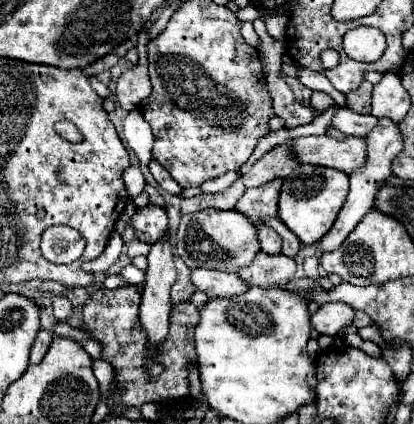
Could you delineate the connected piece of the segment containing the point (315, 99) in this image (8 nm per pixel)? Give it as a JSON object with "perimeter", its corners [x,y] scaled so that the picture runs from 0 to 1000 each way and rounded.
{"perimeter":[[[758,217],[749,245],[754,245],[754,255],[763,255],[763,259],[787,259],[787,255],[797,255],[797,250],[812,250],[812,241],[807,241],[792,222],[783,222],[783,217]]]}

